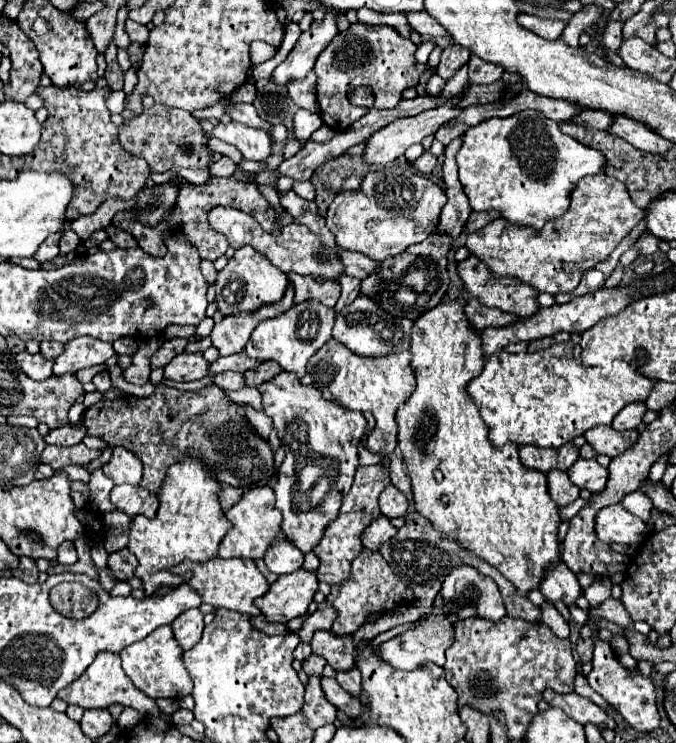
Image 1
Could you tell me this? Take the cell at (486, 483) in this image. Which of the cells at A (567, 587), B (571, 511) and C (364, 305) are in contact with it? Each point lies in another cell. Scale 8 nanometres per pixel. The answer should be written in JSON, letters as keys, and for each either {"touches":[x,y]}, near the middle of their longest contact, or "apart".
{"A":{"touches":[546,572]},"B":{"touches":[559,514]},"C":{"touches":[410,335]}}

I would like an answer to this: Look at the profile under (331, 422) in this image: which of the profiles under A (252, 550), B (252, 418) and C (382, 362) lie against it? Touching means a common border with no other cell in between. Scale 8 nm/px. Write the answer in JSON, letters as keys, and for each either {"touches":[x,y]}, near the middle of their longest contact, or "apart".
{"A":{"touches":[281,515]},"B":{"touches":[270,417]},"C":{"touches":[329,399]}}

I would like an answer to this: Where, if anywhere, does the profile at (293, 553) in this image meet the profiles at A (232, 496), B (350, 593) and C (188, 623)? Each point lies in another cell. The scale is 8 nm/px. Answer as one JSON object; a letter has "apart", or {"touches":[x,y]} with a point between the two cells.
{"A":"apart","B":"apart","C":"apart"}

